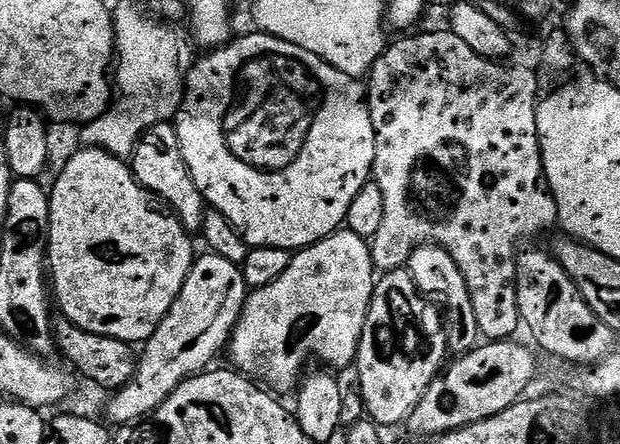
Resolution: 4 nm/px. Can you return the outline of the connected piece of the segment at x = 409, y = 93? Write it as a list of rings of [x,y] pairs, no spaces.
[[[451,30],[444,32],[420,32],[415,34],[404,34],[401,40],[396,40],[387,45],[384,53],[378,58],[378,62],[372,68],[370,75],[366,80],[366,95],[368,97],[368,109],[370,110],[370,118],[374,122],[374,134],[376,135],[376,157],[374,158],[374,166],[372,167],[372,176],[374,183],[378,186],[378,190],[382,190],[382,198],[386,201],[386,218],[384,225],[378,229],[378,234],[374,234],[370,241],[372,250],[372,267],[377,273],[393,272],[396,268],[403,268],[407,265],[410,254],[418,246],[423,244],[441,244],[443,248],[452,255],[454,262],[458,262],[458,270],[462,270],[462,278],[466,278],[466,286],[470,290],[470,298],[474,302],[474,314],[478,314],[478,326],[480,327],[481,337],[485,341],[494,340],[512,340],[516,331],[521,331],[522,321],[520,318],[520,310],[518,308],[518,294],[516,293],[516,257],[518,255],[518,247],[516,243],[519,240],[528,240],[531,236],[540,236],[543,232],[548,232],[553,227],[557,227],[556,219],[556,199],[548,185],[548,179],[544,177],[544,163],[542,162],[542,154],[540,153],[540,139],[538,138],[538,122],[536,121],[536,110],[538,107],[538,95],[536,96],[536,80],[524,68],[511,68],[511,63],[497,62],[495,60],[487,60],[478,54],[474,54],[474,50],[470,50],[470,46],[466,46],[466,42],[462,42],[462,38],[458,38],[458,34],[454,34]]]

